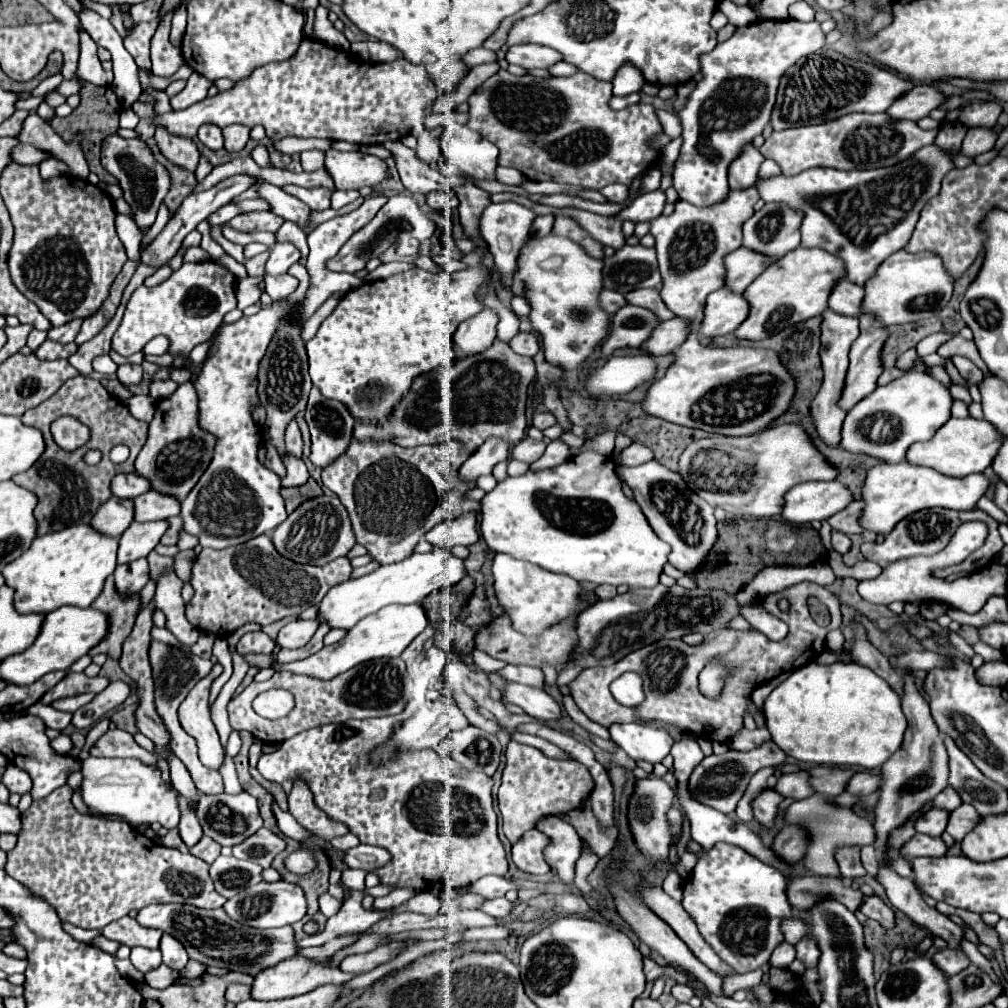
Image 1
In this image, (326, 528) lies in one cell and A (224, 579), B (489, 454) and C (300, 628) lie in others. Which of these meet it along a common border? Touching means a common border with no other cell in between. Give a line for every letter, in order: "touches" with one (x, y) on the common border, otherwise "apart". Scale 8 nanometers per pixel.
A: touches (297, 562)
B: apart
C: apart

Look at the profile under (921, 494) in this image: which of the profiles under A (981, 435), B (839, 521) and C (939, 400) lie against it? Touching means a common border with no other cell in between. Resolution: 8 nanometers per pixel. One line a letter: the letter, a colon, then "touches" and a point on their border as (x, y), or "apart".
A: touches (940, 471)
B: touches (860, 514)
C: touches (892, 463)

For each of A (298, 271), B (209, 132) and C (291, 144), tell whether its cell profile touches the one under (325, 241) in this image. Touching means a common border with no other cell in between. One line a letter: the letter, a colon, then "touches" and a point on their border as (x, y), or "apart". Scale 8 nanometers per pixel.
A: touches (308, 279)
B: apart
C: apart

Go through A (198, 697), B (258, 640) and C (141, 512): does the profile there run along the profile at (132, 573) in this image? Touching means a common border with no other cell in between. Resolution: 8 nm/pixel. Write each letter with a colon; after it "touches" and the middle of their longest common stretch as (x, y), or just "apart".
A: apart
B: apart
C: apart

